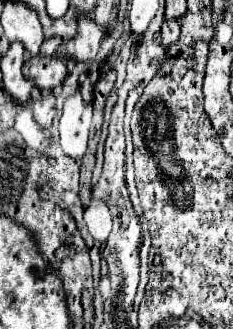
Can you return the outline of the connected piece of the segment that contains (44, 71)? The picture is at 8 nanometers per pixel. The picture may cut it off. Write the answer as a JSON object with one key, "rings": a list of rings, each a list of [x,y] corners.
{"rings":[[[36,55],[25,61],[22,70],[23,74],[28,75],[40,89],[56,89],[68,75],[66,63],[68,59]]]}

